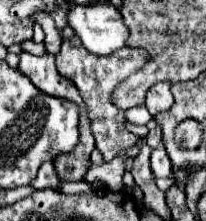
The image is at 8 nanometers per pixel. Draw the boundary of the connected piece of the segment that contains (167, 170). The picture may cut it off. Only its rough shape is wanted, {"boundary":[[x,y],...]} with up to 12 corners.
{"boundary":[[163,146],[151,154],[155,178],[171,176],[171,162]]}

